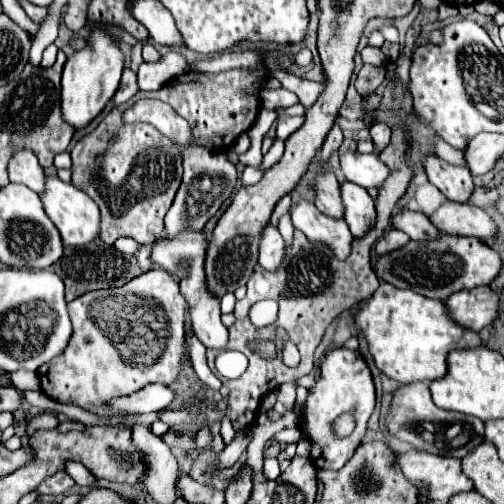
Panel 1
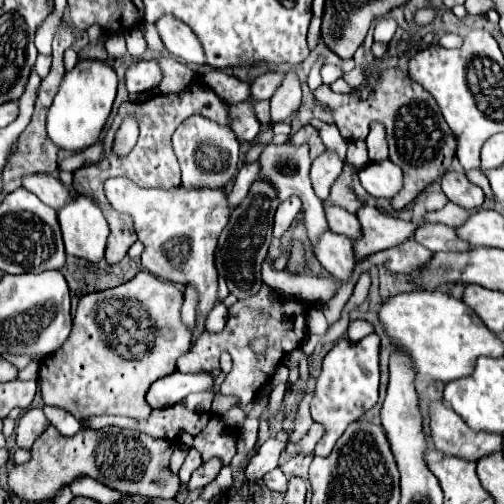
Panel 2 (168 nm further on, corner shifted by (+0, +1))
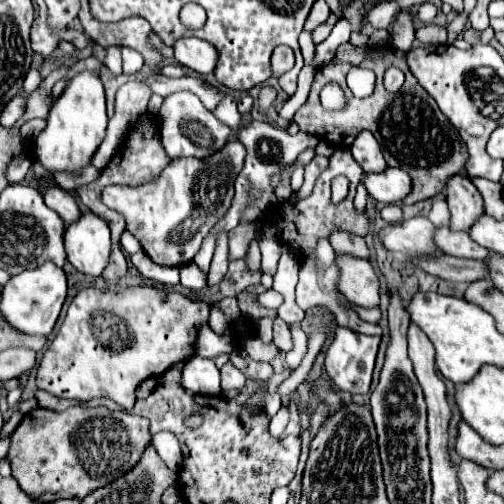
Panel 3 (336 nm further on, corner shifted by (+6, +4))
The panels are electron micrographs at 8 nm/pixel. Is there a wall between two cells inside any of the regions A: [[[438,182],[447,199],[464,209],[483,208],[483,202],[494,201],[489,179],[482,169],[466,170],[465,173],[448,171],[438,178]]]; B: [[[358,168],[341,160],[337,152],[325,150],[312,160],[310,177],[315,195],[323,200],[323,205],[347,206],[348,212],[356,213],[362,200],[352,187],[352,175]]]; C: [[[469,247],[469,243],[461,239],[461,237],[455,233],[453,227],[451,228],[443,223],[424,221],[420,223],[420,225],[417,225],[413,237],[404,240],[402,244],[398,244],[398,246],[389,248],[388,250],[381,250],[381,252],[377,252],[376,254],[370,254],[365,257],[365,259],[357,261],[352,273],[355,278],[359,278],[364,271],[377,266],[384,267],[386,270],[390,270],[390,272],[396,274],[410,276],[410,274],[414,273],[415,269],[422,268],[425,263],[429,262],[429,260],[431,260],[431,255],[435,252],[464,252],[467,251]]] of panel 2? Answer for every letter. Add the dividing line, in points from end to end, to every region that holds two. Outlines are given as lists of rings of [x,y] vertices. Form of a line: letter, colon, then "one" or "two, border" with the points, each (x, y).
A: two, border (465, 172), (465, 176), (482, 191), (488, 200)
B: two, border (345, 162), (340, 173), (332, 183), (330, 192), (323, 201)
C: two, border (411, 237), (423, 245), (434, 252)

